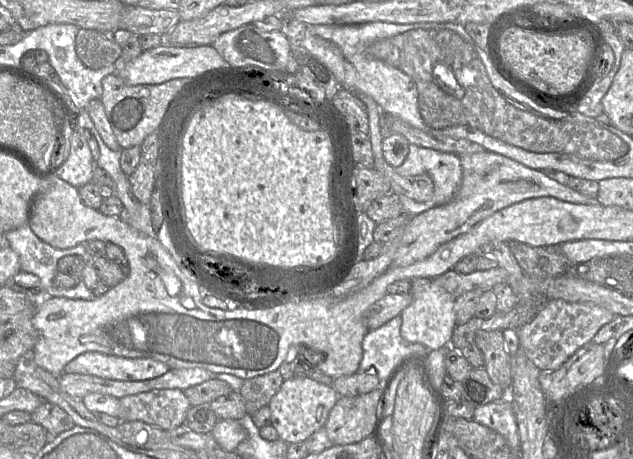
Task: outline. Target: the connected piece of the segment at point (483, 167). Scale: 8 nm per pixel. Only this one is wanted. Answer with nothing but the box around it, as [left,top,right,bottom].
[390,150,596,267]

